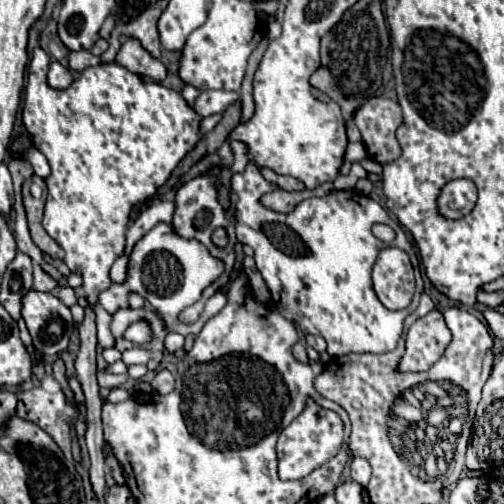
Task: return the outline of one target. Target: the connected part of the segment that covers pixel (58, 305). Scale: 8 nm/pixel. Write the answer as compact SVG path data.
M29 292L23 298L21 310L33 346L45 356L67 350L73 332L73 318L69 308L51 292Z

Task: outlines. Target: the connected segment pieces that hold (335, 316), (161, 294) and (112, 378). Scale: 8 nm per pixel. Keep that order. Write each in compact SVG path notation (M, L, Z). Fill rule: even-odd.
M247 164L243 174L233 174L231 180L233 192L239 196L237 206L235 206L235 220L237 220L237 240L241 244L249 244L255 250L255 264L257 270L261 272L263 280L267 282L269 290L271 290L271 298L275 308L279 310L281 316L285 316L289 322L293 322L303 334L319 334L327 340L327 348L329 348L329 356L343 356L343 354L351 354L351 352L369 352L369 354L383 354L389 352L397 346L401 332L403 332L403 320L409 314L409 310L413 312L417 306L417 300L423 292L423 280L419 274L419 262L417 262L417 254L411 246L411 242L407 240L403 228L389 218L389 214L369 196L359 194L359 192L351 192L351 190L333 190L331 194L323 196L323 198L309 198L303 204L295 206L295 210L291 214L279 214L273 210L267 210L259 198L271 190L269 182L261 176L259 168L255 164ZM375 222L383 222L389 224L395 232L397 238L391 244L381 242L379 238L373 236L371 226ZM385 246L397 246L401 250L405 250L415 266L417 272L417 290L411 302L409 310L387 310L379 298L373 294L373 282L371 282L371 268L375 258L379 256L379 252Z
M159 222L133 246L129 254L125 282L121 284L113 282L107 290L103 290L103 294L99 294L99 302L109 314L115 314L117 310L127 308L127 296L135 292L155 308L155 312L161 316L169 332L187 336L193 328L177 320L179 312L197 302L201 292L211 282L215 282L221 276L221 272L223 262L213 258L211 252L201 242L189 242L185 238L179 238L179 234L175 234L169 224Z
M99 370L99 372L97 372L99 386L105 386L105 388L109 388L109 390L125 384L127 378L129 378L127 374L111 374L111 372L107 372L107 370Z

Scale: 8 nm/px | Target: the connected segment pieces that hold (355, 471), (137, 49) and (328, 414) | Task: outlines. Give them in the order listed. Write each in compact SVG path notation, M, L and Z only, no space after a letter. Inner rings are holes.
M353 458L353 462L351 462L351 478L355 482L359 482L361 486L367 486L367 482L371 478L371 466L369 466L369 462L363 460L363 458Z
M129 38L121 46L115 62L119 66L125 66L133 74L149 76L149 78L153 78L157 82L161 82L165 78L165 74L167 74L165 66L161 64L161 60L151 56L151 54L147 54L147 50L143 50L143 46L141 46L141 42L137 38Z
M309 398L305 410L279 434L277 440L277 474L281 480L297 480L311 474L321 464L329 462L343 444L343 422L339 414L319 406Z

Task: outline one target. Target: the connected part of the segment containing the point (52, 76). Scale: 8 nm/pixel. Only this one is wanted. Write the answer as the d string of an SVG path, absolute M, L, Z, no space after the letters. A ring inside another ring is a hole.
M53 60L51 66L49 66L47 80L49 80L49 86L51 88L63 90L63 88L67 88L73 82L73 76L71 76L71 72L65 66L61 66L57 60Z

